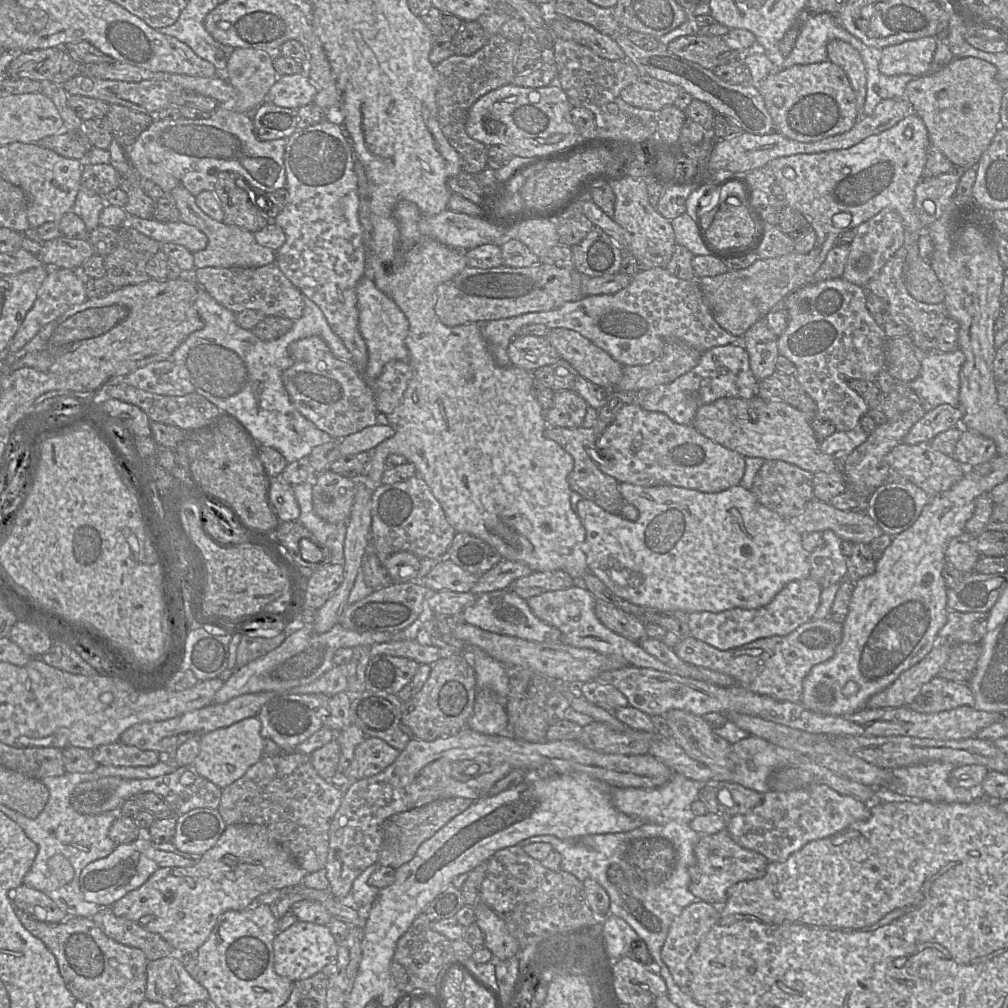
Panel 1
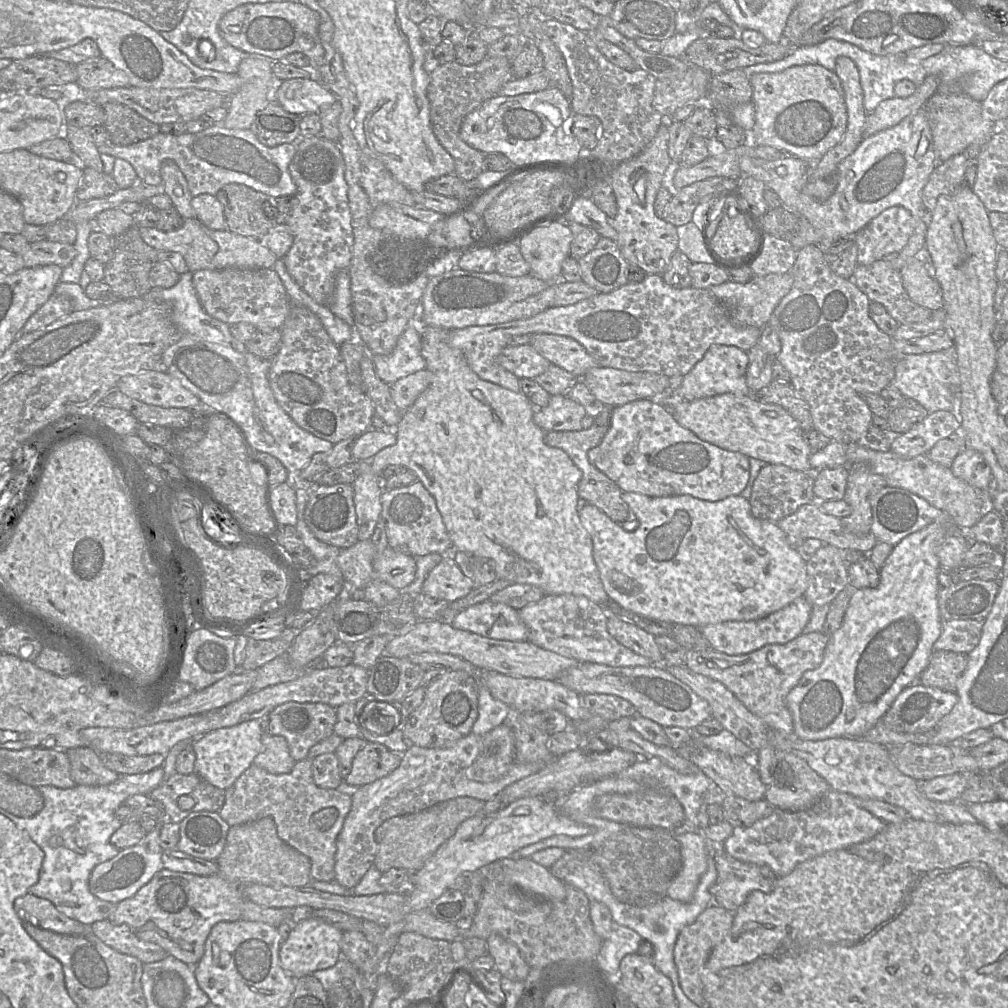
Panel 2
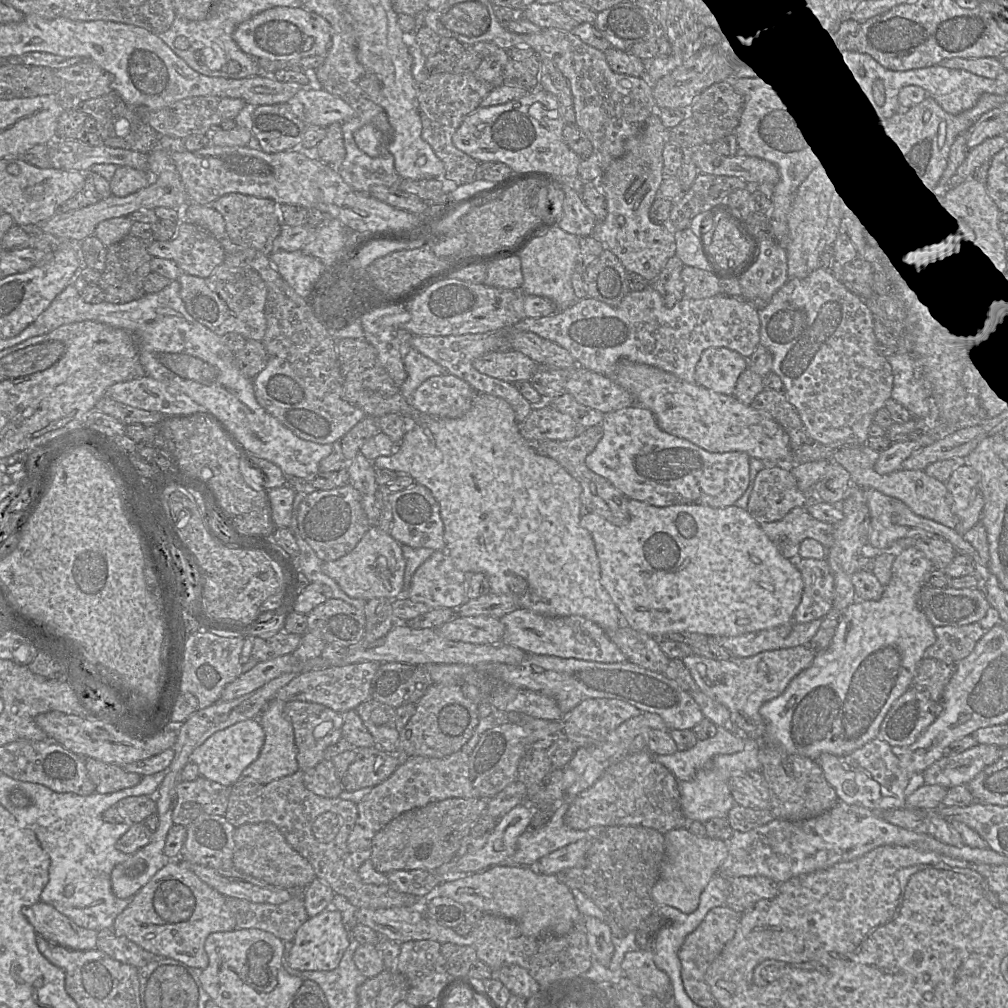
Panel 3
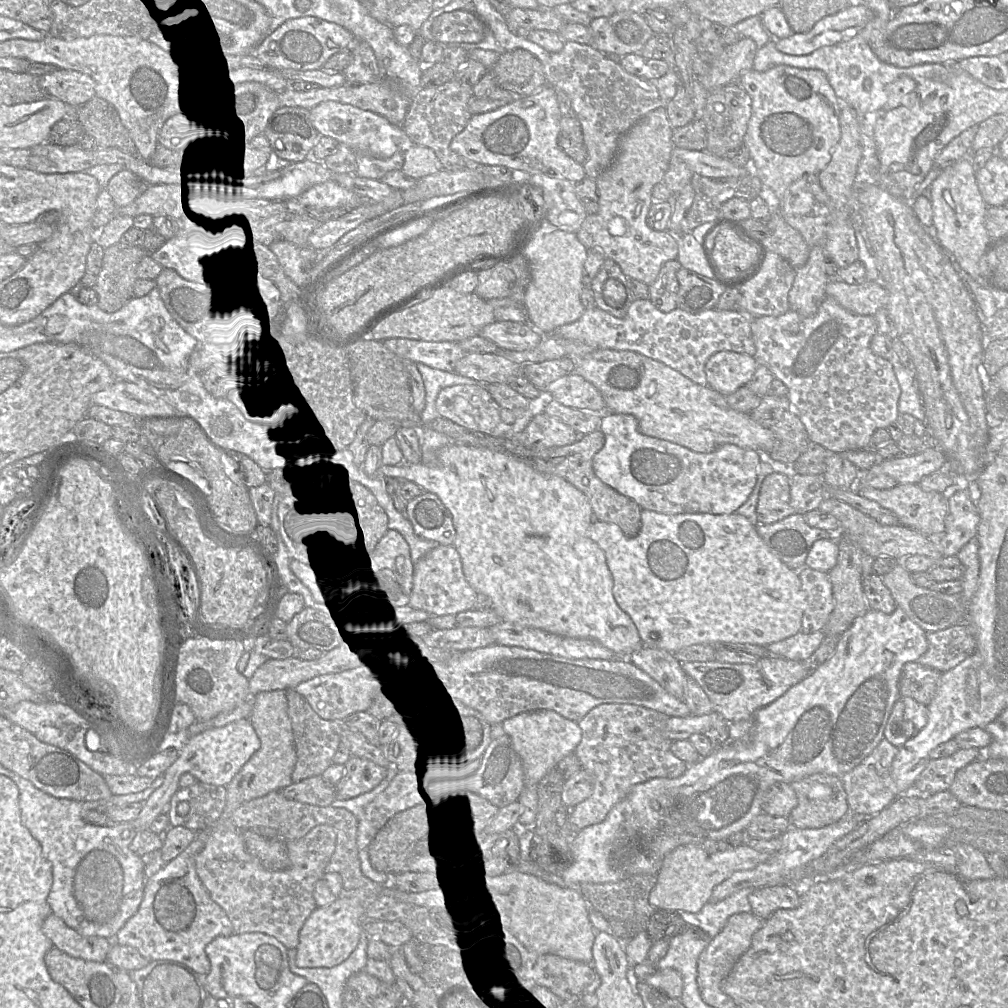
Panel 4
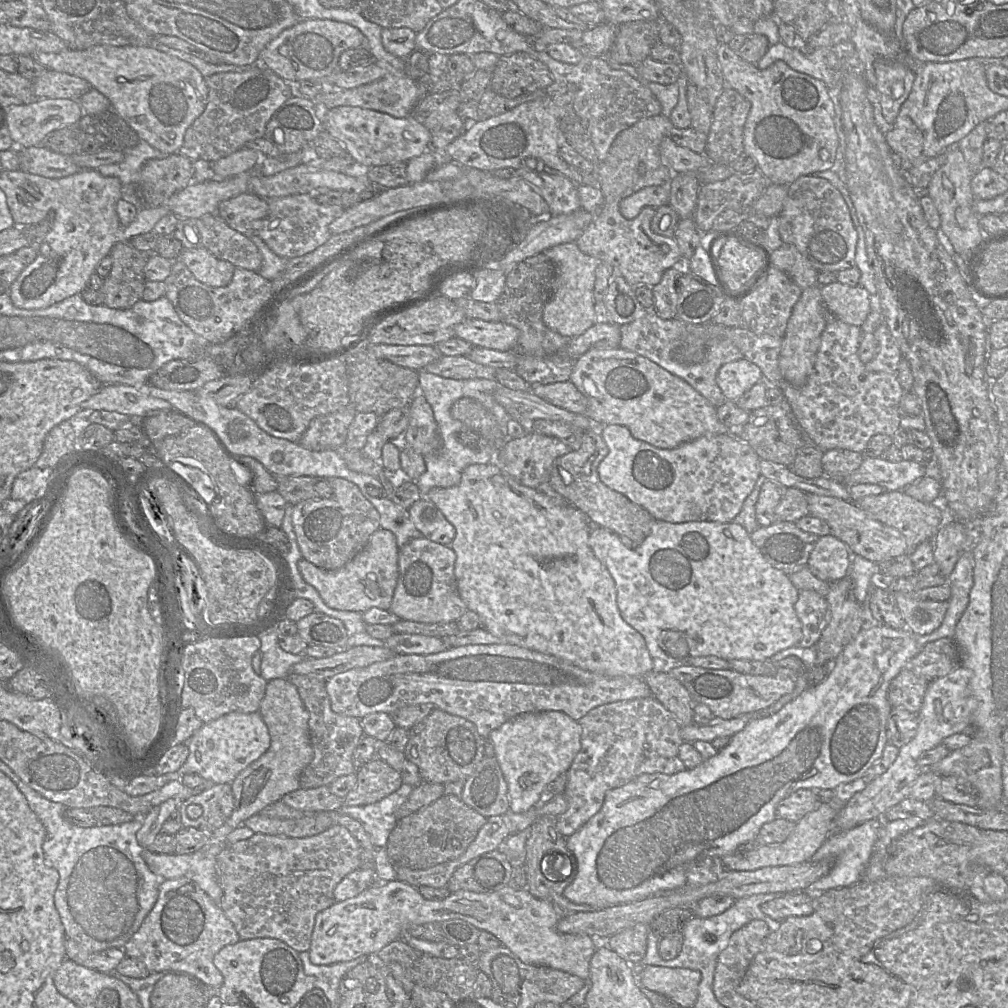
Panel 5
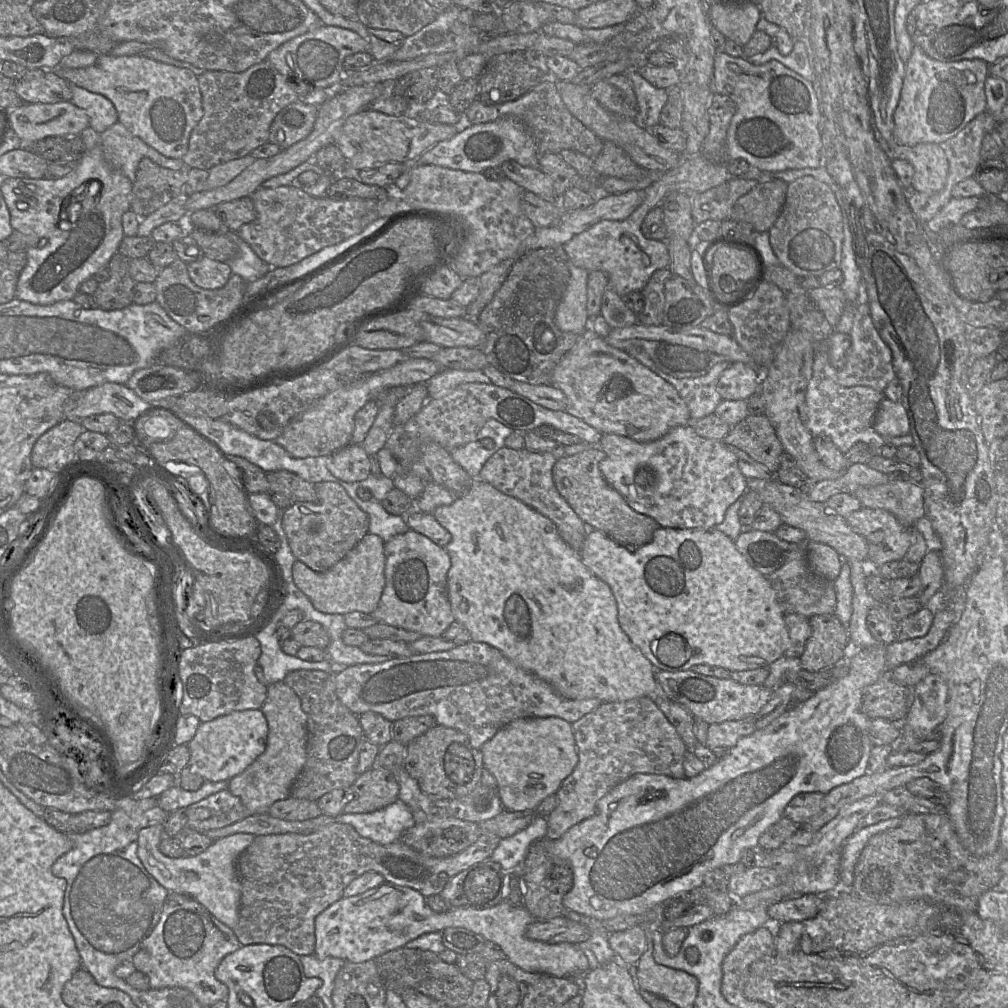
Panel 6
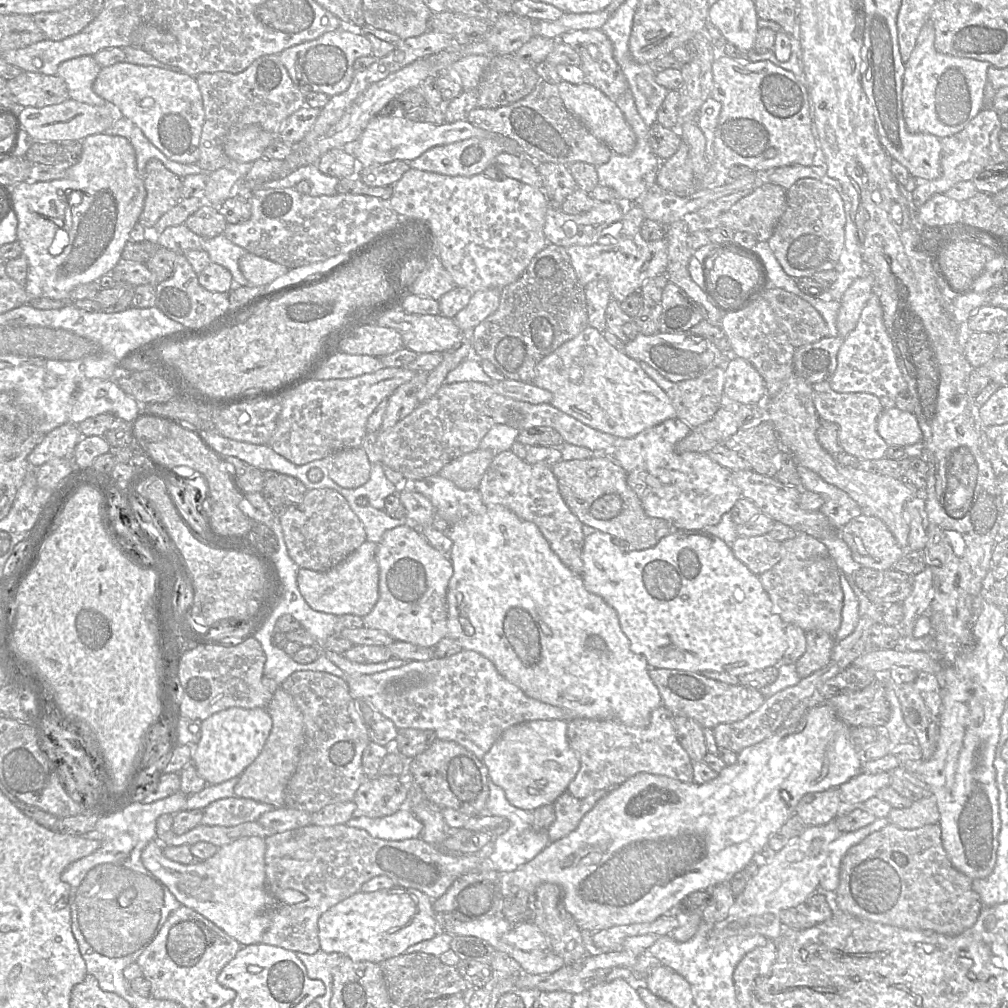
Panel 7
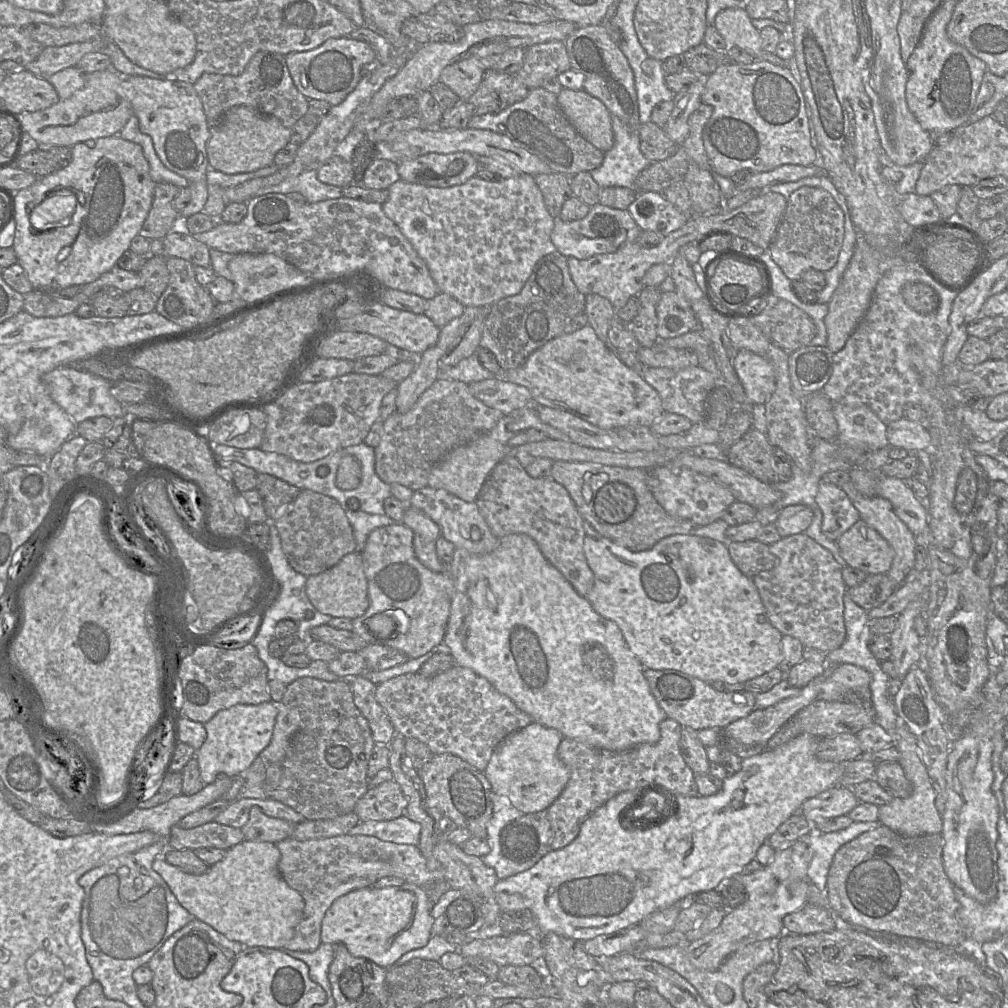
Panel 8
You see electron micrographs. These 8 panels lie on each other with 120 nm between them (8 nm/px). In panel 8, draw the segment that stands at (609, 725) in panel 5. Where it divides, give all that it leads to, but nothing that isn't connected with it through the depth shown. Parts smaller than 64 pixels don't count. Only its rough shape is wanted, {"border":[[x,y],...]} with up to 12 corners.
{"border":[[666,717],[656,743],[605,750],[563,737],[570,779],[546,811],[551,850],[622,792],[698,795]]}

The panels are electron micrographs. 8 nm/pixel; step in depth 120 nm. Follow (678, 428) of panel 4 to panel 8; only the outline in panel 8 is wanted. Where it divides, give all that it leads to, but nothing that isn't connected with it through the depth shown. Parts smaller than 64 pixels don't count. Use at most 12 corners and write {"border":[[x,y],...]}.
{"border":[[589,324],[494,377],[602,429],[650,427],[658,392]]}

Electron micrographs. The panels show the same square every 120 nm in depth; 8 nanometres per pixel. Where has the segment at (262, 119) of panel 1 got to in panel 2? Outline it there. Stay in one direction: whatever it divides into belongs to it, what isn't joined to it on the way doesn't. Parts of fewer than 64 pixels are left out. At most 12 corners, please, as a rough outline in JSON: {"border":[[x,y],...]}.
{"border":[[272,101],[253,130],[268,147],[295,143],[301,116]]}

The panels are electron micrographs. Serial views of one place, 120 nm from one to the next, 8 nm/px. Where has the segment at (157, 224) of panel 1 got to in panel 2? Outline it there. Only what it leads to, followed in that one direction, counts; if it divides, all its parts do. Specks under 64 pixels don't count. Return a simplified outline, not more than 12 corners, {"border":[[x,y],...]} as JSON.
{"border":[[196,218],[169,232],[138,230],[157,251],[180,253],[191,272],[207,269],[218,244]]}

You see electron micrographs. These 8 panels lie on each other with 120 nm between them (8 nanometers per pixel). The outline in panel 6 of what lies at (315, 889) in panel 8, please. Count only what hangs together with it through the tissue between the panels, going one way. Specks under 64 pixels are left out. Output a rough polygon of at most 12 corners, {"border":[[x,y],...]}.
{"border":[[350,824],[255,836],[239,855],[241,945],[315,954],[315,918],[365,872],[439,894],[491,858],[381,845]]}

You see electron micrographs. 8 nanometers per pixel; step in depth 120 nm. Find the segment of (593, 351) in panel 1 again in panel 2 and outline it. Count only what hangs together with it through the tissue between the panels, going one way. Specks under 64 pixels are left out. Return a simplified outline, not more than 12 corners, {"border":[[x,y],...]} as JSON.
{"border":[[532,334],[529,344],[577,377],[598,365],[569,336]]}

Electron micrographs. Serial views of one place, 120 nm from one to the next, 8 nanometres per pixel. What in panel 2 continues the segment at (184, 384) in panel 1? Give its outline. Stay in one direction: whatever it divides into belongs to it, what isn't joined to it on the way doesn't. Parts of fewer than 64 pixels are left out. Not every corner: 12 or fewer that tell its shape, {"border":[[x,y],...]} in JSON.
{"border":[[163,369],[120,378],[127,396],[161,407],[204,409]]}

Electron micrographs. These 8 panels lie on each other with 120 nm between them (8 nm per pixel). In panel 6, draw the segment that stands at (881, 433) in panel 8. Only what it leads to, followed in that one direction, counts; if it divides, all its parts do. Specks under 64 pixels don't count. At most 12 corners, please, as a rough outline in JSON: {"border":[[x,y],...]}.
{"border":[[818,350],[806,393],[808,428],[844,454],[883,447],[874,422],[884,393],[841,386]]}

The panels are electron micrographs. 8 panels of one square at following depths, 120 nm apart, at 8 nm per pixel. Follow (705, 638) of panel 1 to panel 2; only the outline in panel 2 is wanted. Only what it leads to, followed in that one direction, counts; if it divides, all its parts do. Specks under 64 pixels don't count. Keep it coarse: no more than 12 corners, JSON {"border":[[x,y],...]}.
{"border":[[803,596],[751,621],[706,625],[711,648],[728,655],[786,644],[813,607]]}

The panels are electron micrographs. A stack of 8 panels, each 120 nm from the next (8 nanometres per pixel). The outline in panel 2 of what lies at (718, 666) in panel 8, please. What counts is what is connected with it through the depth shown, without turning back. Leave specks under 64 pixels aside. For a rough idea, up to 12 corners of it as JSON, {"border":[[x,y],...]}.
{"border":[[742,495],[579,512],[609,602],[693,625],[805,595],[807,557]]}

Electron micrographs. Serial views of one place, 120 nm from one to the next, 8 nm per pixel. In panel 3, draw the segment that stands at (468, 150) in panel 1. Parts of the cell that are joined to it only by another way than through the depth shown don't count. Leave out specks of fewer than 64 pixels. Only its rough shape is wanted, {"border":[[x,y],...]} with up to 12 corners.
{"border":[[473,73],[429,76],[418,87],[422,138],[442,179],[475,181],[479,162],[452,137],[492,90]]}

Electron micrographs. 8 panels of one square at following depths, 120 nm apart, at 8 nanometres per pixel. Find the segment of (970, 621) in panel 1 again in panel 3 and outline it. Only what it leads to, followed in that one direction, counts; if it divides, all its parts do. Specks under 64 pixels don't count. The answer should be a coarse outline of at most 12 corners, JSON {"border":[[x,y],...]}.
{"border":[[978,622],[935,627],[923,659],[957,664],[984,635]]}

